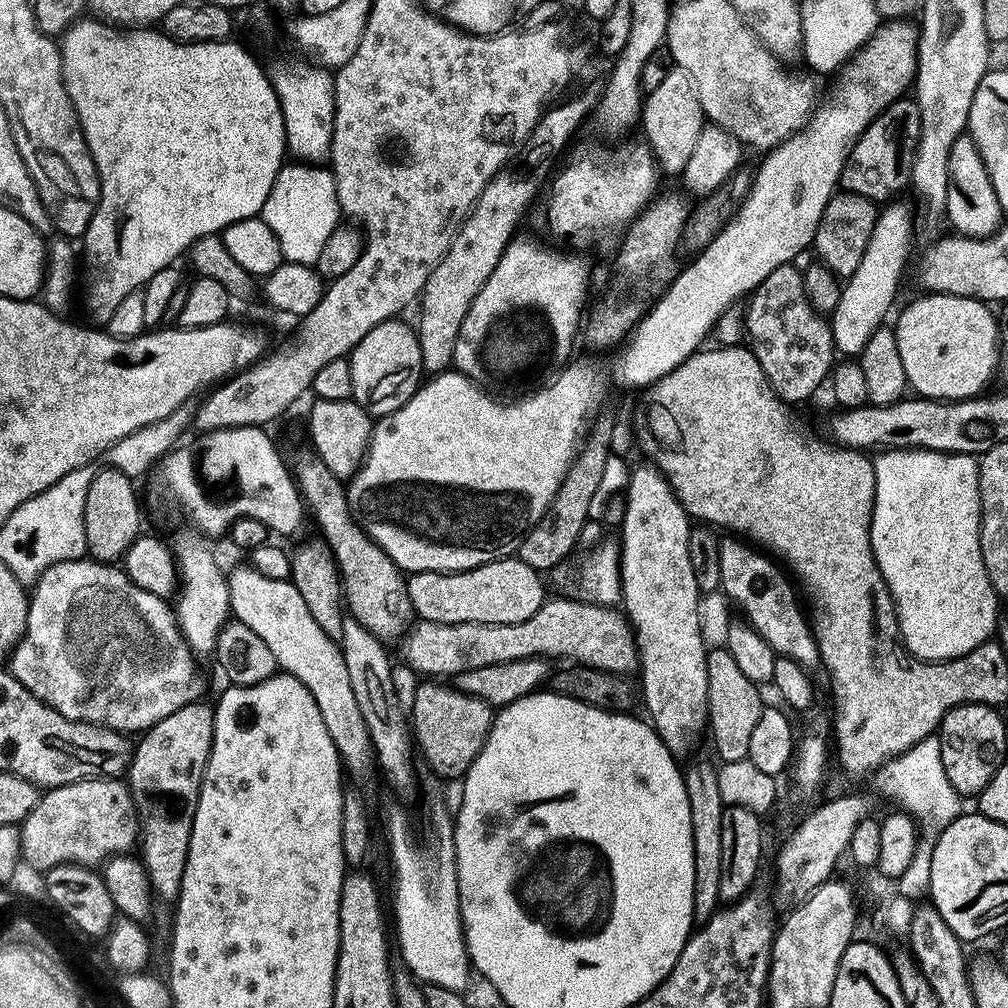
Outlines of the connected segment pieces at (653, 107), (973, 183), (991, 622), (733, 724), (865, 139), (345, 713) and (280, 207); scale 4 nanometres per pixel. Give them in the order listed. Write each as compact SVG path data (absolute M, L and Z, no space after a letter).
M669 67L664 81L643 97L643 139L651 148L661 173L683 173L686 162L690 162L690 154L694 154L694 145L697 144L698 134L702 134L705 123L706 117L698 102L694 82L690 82L690 74L686 74L681 68Z
M970 134L959 136L950 146L950 162L946 162L948 171L948 193L946 194L947 223L952 223L953 233L969 236L973 240L982 240L992 236L1000 228L1006 213L998 202L998 194L994 194L994 182L990 182L990 174L974 138Z
M890 448L877 451L872 465L874 466L876 493L868 533L883 587L888 587L888 592L892 595L892 604L896 607L896 620L900 623L901 637L899 636L899 639L902 641L903 647L917 660L935 662L965 656L970 650L974 650L980 644L985 644L998 628L998 619L996 620L998 597L986 574L986 566L982 562L982 550L980 549L980 491L978 490L980 465L977 457L968 456L964 452L929 452L927 448Z
M718 646L708 652L708 722L707 727L712 728L712 740L716 743L716 752L721 761L746 760L750 750L750 734L754 734L754 726L758 726L758 718L765 710L765 701L760 701L761 689L742 674L741 667L734 662L724 646Z
M901 98L885 108L868 129L856 139L840 175L839 187L845 193L862 195L875 202L892 202L912 179L912 160L920 141L920 111L915 99Z
M251 566L229 571L227 578L231 615L262 638L277 665L287 675L298 678L298 682L310 690L314 702L318 702L318 714L322 714L322 722L326 722L326 730L330 730L341 765L356 776L370 775L374 772L371 736L354 698L341 645L322 634L318 622L310 618L310 610L306 610L306 602L302 602L302 594L298 594L291 579L266 578L266 574Z
M300 162L281 165L260 217L277 236L287 263L315 265L330 234L342 220L337 184L331 169Z

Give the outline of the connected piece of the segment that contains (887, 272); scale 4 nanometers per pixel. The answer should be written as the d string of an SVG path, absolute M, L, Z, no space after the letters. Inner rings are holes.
M892 202L879 209L873 233L870 234L862 260L854 274L841 287L835 309L830 313L832 342L841 357L859 357L870 338L885 323L888 311L896 300L908 255L912 252L912 212L901 202Z

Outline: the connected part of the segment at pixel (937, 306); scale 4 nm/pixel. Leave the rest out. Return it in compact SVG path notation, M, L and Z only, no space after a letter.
M934 292L931 294L923 294L917 298L913 304L908 305L897 318L894 323L894 331L896 333L896 341L898 342L898 355L902 357L902 366L906 369L906 378L908 379L908 388L911 389L917 397L926 400L970 400L981 395L980 392L992 380L992 375L995 377L998 372L1000 363L1000 326L998 316L995 311L992 312L987 303L974 298L962 298L961 296L951 296L945 292Z

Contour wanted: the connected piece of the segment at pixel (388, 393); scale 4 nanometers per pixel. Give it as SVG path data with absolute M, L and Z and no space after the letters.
M397 318L374 326L374 330L370 330L370 334L366 334L366 338L362 338L362 342L358 342L358 346L347 357L350 379L354 381L352 399L361 404L373 418L388 416L399 410L422 387L426 376L417 329L402 321L403 319Z

